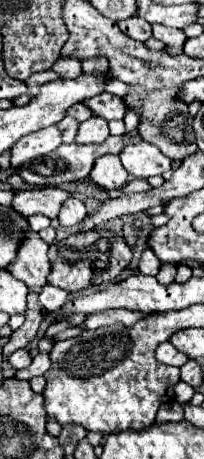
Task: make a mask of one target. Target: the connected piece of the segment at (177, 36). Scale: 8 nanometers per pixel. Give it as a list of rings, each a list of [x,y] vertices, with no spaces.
[[[155,24],[153,26],[153,36],[157,40],[165,42],[165,50],[163,52],[167,52],[169,56],[179,56],[179,54],[183,53],[183,46],[187,39],[183,30]]]

